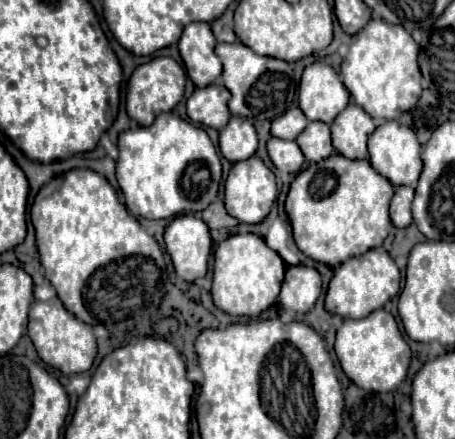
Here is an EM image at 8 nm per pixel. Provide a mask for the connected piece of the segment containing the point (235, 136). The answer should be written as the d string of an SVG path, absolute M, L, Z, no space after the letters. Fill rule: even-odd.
M232 116L220 130L220 152L230 162L250 158L258 148L258 132L254 124L242 116Z

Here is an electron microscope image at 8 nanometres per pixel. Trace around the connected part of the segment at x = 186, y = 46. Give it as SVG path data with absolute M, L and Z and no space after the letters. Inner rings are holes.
M208 22L188 24L178 40L178 50L184 66L188 66L188 76L198 88L214 84L222 76L222 64L214 54L214 46L216 38Z

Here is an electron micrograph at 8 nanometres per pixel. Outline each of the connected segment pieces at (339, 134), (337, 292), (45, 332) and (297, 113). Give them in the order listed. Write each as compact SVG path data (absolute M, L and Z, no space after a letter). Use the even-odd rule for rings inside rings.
M348 104L330 124L332 146L346 158L368 158L368 136L376 130L372 116L358 104Z
M382 248L346 260L332 276L326 292L326 308L342 318L364 318L372 310L382 308L400 290L400 270L392 256Z
M58 298L48 302L34 302L30 306L30 322L28 322L28 336L32 338L38 356L48 364L58 368L64 374L86 372L90 370L96 358L96 338L90 324L82 324L74 314L66 312L64 304Z
M290 108L272 122L272 136L284 140L296 140L296 136L306 128L308 120L300 108Z

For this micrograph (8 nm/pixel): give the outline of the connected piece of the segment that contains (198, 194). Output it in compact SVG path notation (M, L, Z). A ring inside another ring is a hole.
M174 112L160 114L152 126L132 126L124 130L118 136L118 150L120 156L116 160L116 178L124 194L126 208L134 216L158 220L158 218L170 218L188 212L196 214L206 210L218 194L218 186L222 180L222 166L212 140L202 128L182 120Z

